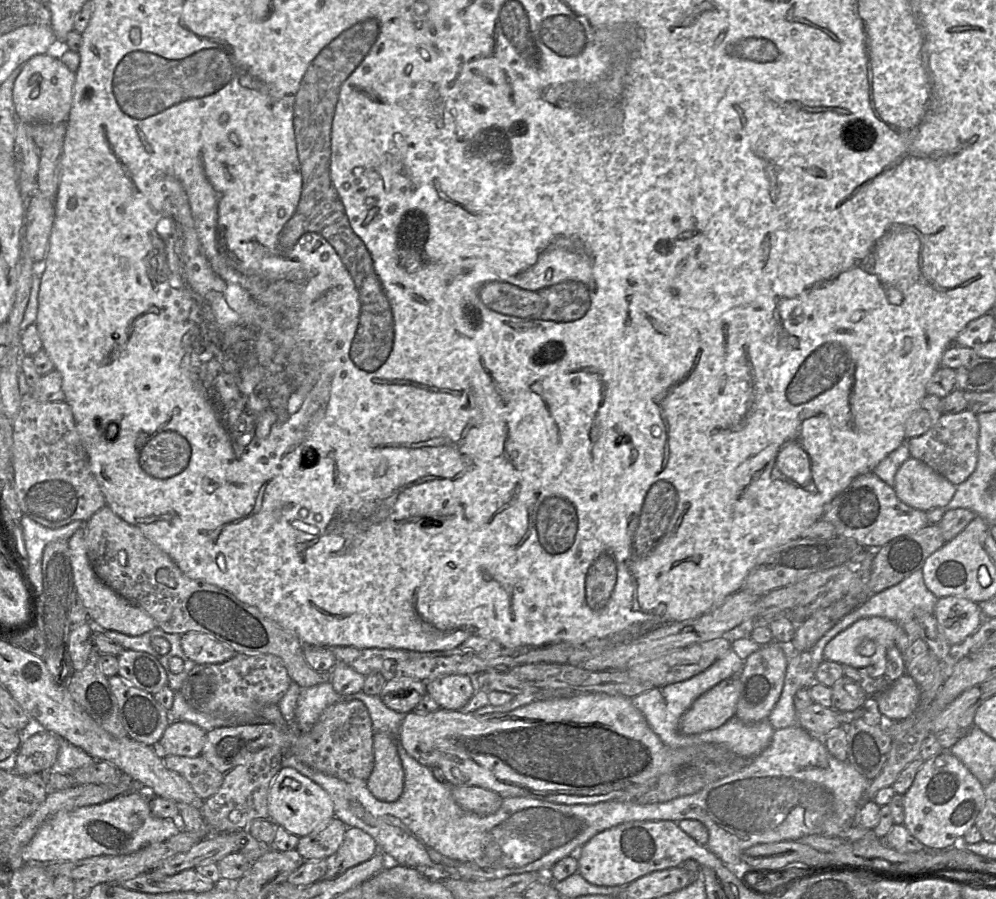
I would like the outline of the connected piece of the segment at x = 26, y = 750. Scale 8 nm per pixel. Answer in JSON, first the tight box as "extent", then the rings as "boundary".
{"extent":[12,728,59,776],"boundary":[[[44,728],[22,738],[15,753],[12,771],[21,776],[29,776],[50,770],[56,761],[59,746],[59,737]]]}

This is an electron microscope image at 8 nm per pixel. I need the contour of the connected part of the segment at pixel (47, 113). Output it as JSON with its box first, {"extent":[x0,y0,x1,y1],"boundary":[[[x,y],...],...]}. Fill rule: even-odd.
{"extent":[13,54,76,123],"boundary":[[[37,54],[24,63],[13,87],[13,102],[18,121],[24,123],[66,122],[72,107],[76,73],[56,55]]]}

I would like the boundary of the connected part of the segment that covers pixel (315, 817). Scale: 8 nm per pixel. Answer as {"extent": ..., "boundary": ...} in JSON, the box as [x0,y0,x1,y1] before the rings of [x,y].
{"extent":[268,766,335,837],"boundary":[[[282,766],[268,793],[269,819],[298,837],[307,836],[325,826],[335,817],[334,803],[319,784],[289,766]]]}

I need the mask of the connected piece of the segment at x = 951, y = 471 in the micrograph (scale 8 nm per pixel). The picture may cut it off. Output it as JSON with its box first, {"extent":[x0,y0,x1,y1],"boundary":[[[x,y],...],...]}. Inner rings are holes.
{"extent":[908,410,979,486],"boundary":[[[969,410],[943,414],[926,433],[908,440],[910,455],[923,461],[935,472],[958,486],[968,479],[976,469],[978,437],[979,422],[977,414]]]}

